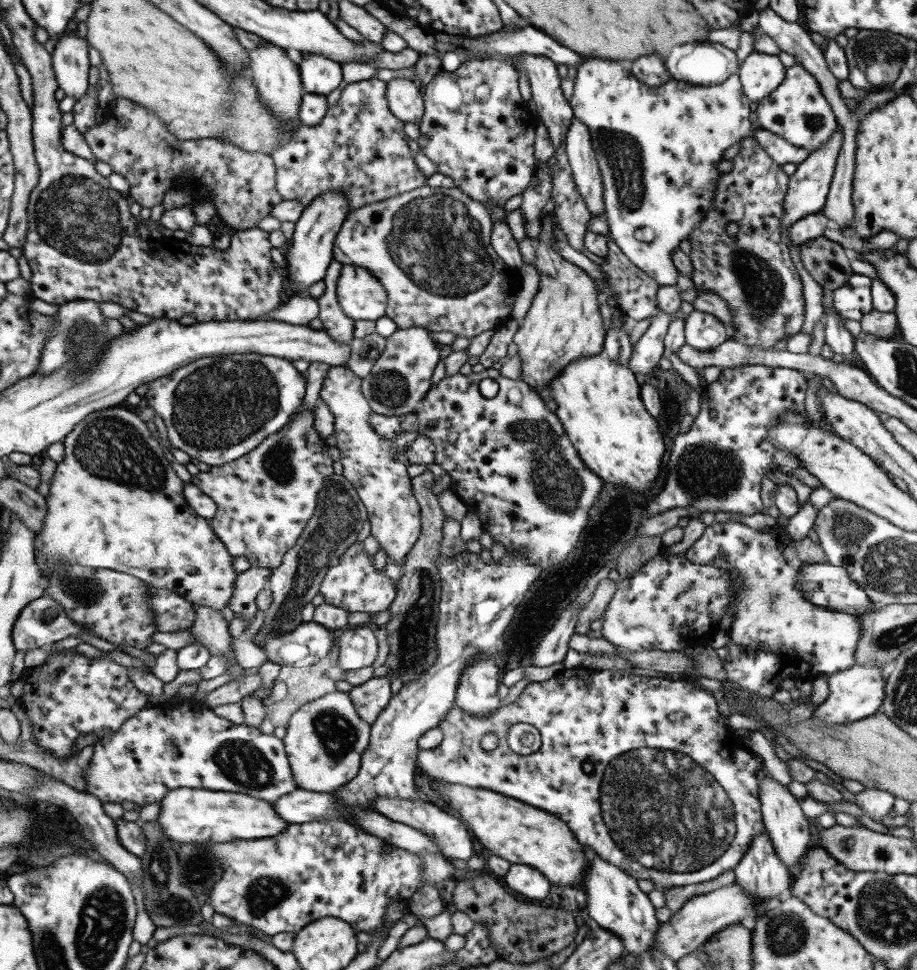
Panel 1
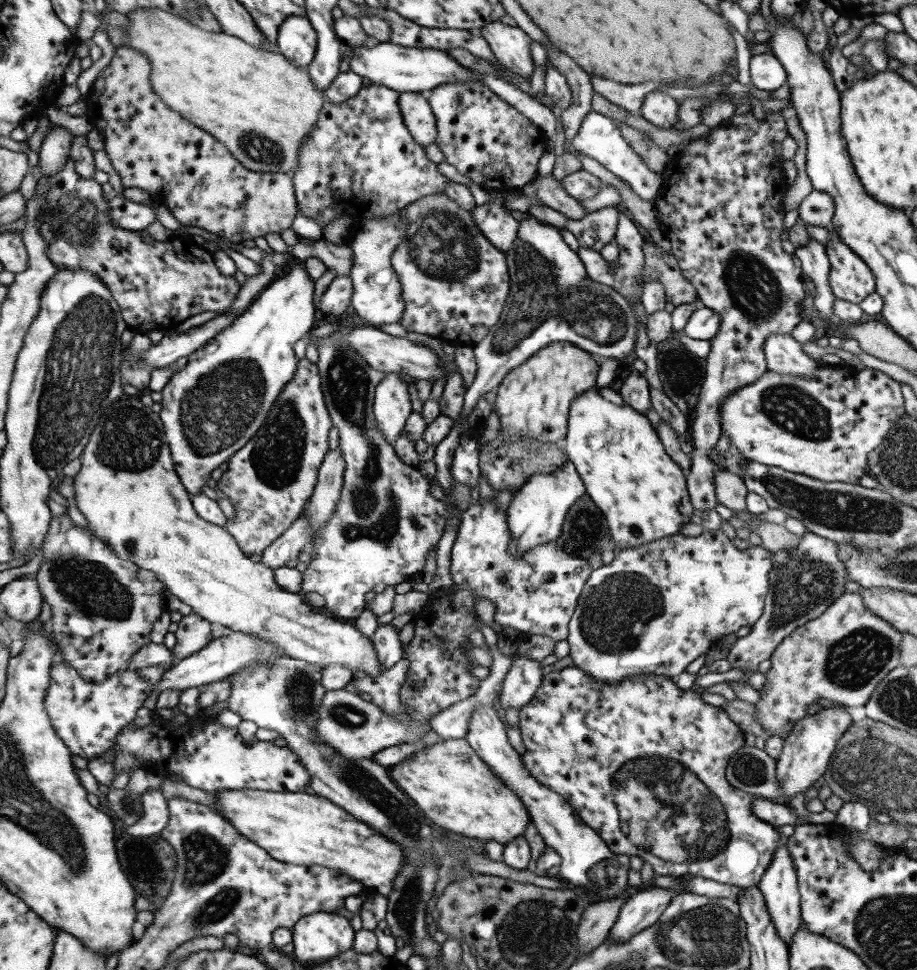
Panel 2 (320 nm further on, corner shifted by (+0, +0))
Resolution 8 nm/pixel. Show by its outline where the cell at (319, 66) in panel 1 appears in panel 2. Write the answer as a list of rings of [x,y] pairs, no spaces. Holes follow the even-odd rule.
[[[287,15],[278,26],[273,45],[291,64],[306,68],[315,52],[316,34],[307,17]]]

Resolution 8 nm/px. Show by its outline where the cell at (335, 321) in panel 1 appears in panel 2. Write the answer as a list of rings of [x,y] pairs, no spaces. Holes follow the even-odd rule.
[[[370,83],[361,86],[355,96],[343,102],[335,104],[325,99],[312,132],[300,144],[298,165],[290,174],[298,211],[313,218],[321,232],[333,218],[347,215],[351,219],[348,229],[355,233],[367,219],[390,216],[418,198],[444,192],[448,180],[437,171],[436,164],[427,159],[423,147],[411,138],[397,104],[399,95],[389,88]]]

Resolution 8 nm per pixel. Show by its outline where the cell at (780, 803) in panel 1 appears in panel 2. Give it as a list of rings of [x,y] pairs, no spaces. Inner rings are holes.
[[[783,837],[756,887],[763,895],[763,901],[765,901],[765,907],[767,907],[771,922],[774,924],[775,932],[778,933],[779,938],[785,944],[789,945],[794,932],[802,926],[803,922],[800,920],[800,897],[796,883],[797,877],[786,846],[787,840]]]

